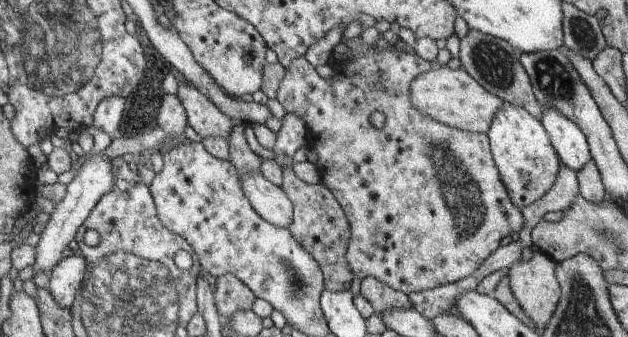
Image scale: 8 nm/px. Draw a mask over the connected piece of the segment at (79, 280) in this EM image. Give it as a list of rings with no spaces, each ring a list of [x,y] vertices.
[[[77,253],[63,257],[53,267],[48,289],[54,299],[65,308],[71,308],[73,303],[82,299],[82,290],[90,279],[92,267],[85,255]]]

